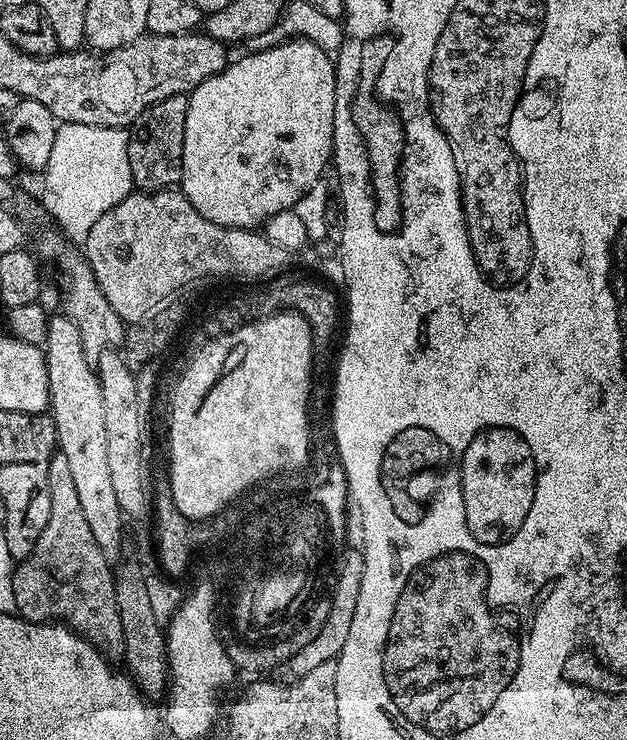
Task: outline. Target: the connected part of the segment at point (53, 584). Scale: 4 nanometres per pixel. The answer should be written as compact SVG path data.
M59 454L53 455L48 467L48 493L52 510L50 522L36 543L35 551L15 565L12 575L16 609L19 615L32 624L55 622L71 629L99 650L101 656L109 662L123 661L124 630L116 601L117 577L112 576L112 568L108 565L109 553L98 546L98 538L94 538L86 522L86 514L82 514L82 501L78 498L78 486L74 486L74 478L70 475L70 465Z

